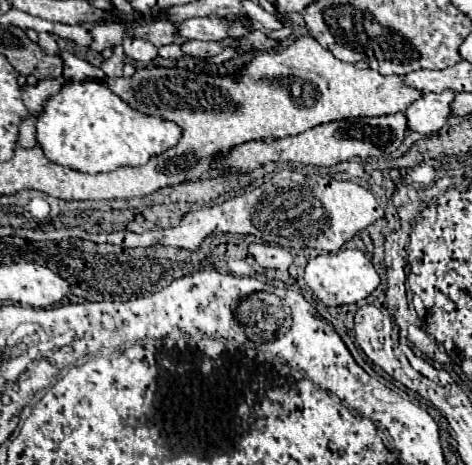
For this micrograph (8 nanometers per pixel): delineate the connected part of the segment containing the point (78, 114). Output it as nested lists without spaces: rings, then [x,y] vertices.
[[[101,81],[87,83],[65,83],[65,87],[51,99],[45,101],[43,113],[37,117],[37,143],[43,147],[45,155],[59,165],[83,171],[83,173],[103,173],[115,171],[125,165],[145,165],[153,155],[173,147],[181,139],[181,129],[165,119],[153,119],[137,115],[127,103],[121,103]]]

